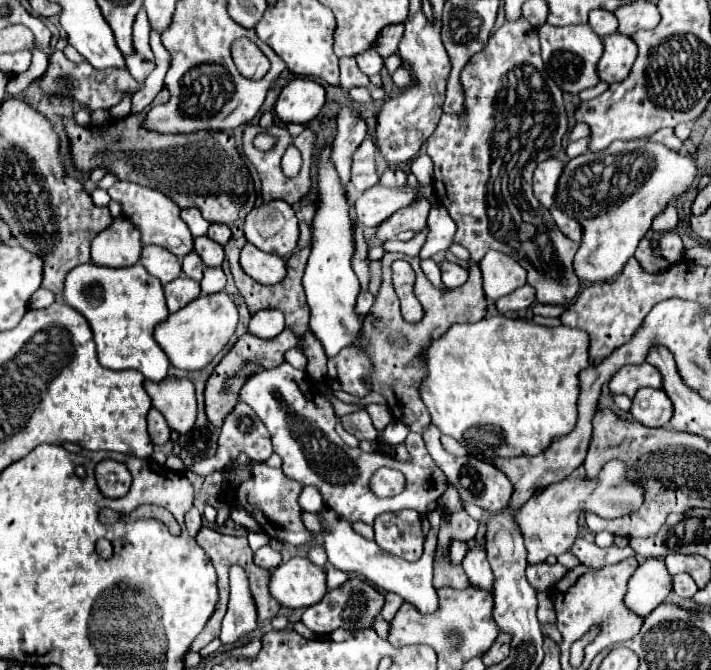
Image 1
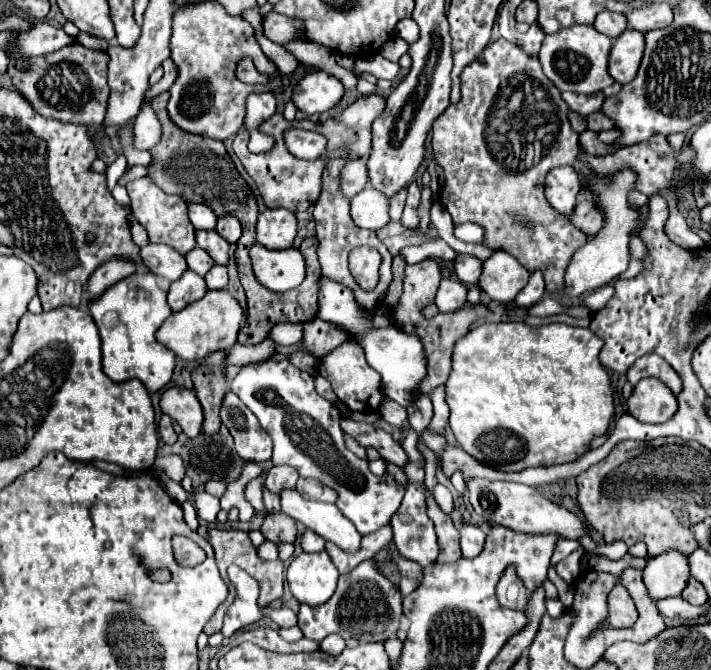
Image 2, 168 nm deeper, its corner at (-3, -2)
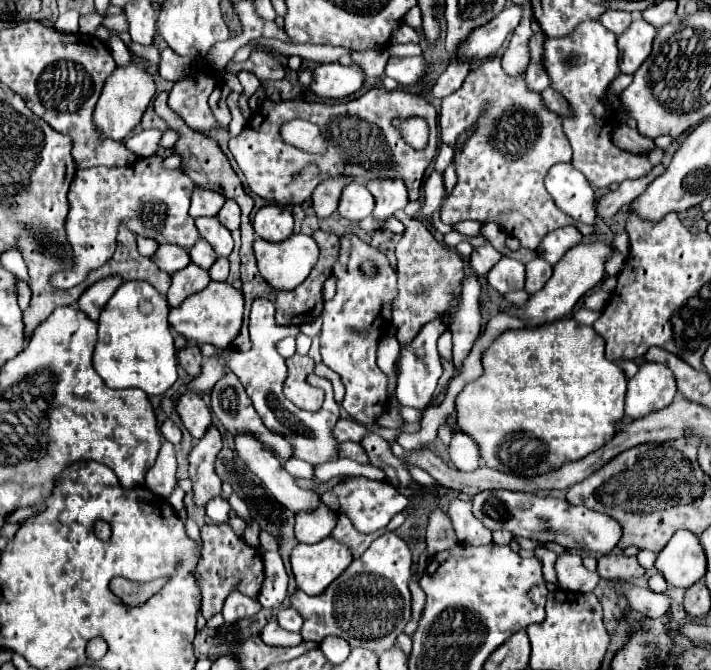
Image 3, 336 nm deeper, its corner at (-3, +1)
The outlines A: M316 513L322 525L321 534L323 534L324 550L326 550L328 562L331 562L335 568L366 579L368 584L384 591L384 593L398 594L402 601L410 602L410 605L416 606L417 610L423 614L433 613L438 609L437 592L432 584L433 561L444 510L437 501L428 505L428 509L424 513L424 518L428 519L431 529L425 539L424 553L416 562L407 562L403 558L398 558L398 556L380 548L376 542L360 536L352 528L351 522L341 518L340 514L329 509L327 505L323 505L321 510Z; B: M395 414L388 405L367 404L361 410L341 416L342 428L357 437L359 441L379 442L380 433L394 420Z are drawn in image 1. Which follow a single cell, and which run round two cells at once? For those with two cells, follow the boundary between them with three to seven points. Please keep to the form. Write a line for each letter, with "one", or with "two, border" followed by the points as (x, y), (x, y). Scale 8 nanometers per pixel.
A: one
B: two, border (362, 408), (369, 415), (372, 425), (380, 432)

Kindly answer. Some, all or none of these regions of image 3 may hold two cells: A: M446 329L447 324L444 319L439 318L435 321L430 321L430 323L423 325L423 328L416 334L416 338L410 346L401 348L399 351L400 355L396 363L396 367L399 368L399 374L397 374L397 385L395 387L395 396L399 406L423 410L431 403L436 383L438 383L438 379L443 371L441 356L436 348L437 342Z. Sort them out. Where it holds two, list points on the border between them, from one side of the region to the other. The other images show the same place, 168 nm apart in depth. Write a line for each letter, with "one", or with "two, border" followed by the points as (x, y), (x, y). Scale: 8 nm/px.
A: one

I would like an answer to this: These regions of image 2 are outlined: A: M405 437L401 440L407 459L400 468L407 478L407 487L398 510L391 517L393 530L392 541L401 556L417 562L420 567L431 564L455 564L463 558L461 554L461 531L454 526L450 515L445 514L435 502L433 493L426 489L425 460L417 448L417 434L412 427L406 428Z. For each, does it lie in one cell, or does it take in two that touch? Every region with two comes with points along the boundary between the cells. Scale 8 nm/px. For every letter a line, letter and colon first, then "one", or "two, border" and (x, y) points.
A: two, border (425, 488), (426, 513), (433, 524), (438, 547), (436, 562)

